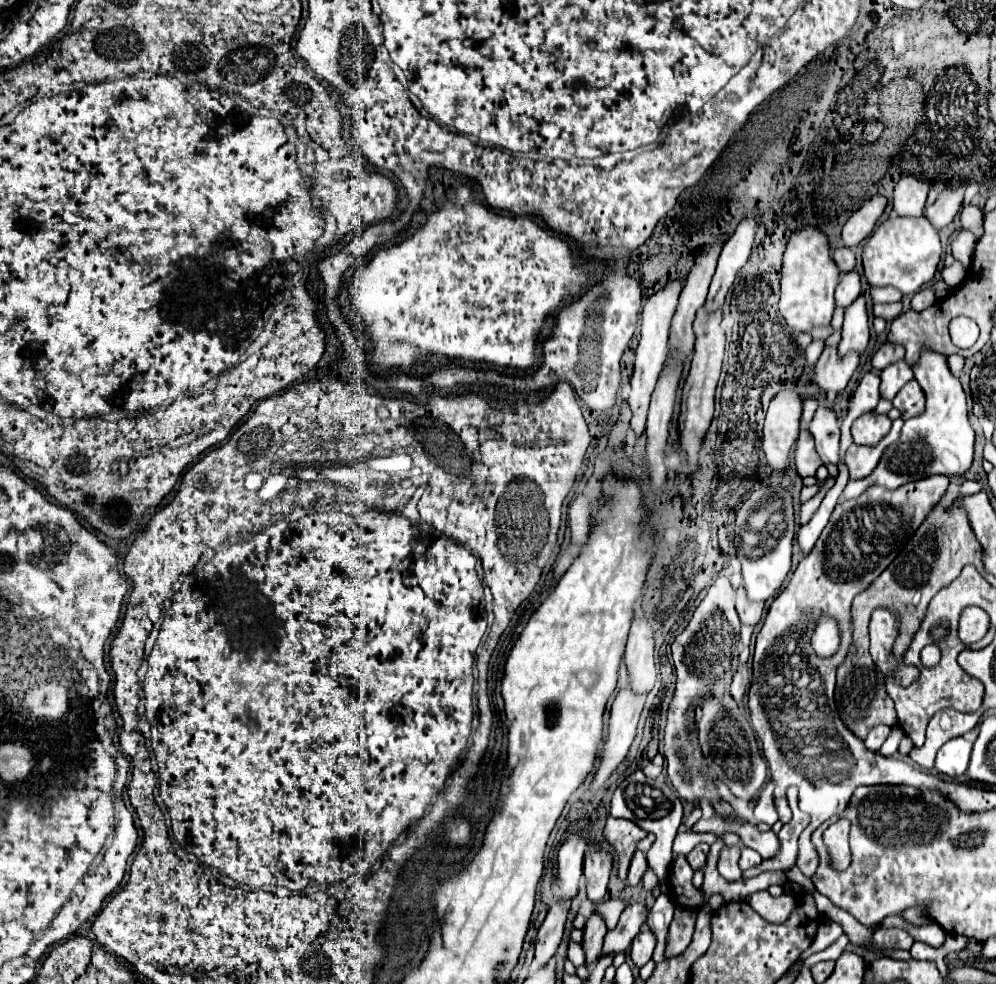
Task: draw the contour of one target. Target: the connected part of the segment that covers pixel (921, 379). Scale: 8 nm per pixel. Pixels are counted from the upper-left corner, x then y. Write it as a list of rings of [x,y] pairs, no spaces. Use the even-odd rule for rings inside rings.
[[[928,350],[920,356],[920,362],[912,370],[914,370],[914,378],[918,380],[918,384],[922,386],[926,394],[924,414],[904,422],[900,438],[884,450],[874,472],[860,482],[852,482],[850,492],[846,488],[842,494],[844,498],[858,498],[872,484],[880,484],[888,490],[896,490],[902,484],[922,480],[932,474],[944,474],[944,476],[956,474],[958,476],[970,468],[972,454],[974,454],[974,430],[968,420],[966,394],[958,378],[950,374],[946,356]]]

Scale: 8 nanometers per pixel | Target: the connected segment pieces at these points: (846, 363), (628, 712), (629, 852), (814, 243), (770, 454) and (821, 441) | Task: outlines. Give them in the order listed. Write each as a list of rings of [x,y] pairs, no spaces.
[[[824,348],[820,360],[814,366],[814,378],[818,388],[826,394],[844,392],[856,366],[858,366],[858,354],[846,354],[846,358],[838,358],[836,348]]]
[[[622,688],[610,708],[610,728],[608,728],[608,740],[604,744],[602,752],[602,764],[596,772],[592,792],[598,790],[610,772],[626,758],[628,748],[636,734],[636,724],[640,718],[642,704],[638,704],[638,696],[632,694],[630,688]]]
[[[608,816],[604,834],[606,834],[608,842],[614,846],[616,854],[618,854],[618,860],[620,860],[618,876],[621,880],[626,880],[630,860],[632,860],[632,856],[636,852],[636,844],[642,838],[646,838],[648,832],[642,830],[640,826],[636,826],[634,822],[630,822],[630,820],[620,820],[620,818]]]
[[[808,228],[790,236],[784,262],[782,262],[782,290],[780,290],[780,314],[794,332],[812,332],[816,326],[828,326],[834,314],[834,290],[838,286],[840,272],[830,258],[828,240],[822,232]]]
[[[780,392],[768,406],[760,434],[762,452],[774,472],[784,472],[790,464],[790,450],[798,438],[802,398],[792,392]]]
[[[820,406],[814,414],[814,420],[810,422],[810,434],[816,442],[816,452],[822,458],[822,462],[834,464],[838,468],[840,464],[840,424],[830,408]]]

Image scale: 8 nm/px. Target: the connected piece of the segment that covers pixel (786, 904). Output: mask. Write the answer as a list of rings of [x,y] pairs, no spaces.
[[[766,890],[754,892],[748,896],[748,904],[768,922],[784,924],[796,908],[796,900],[790,894],[782,894],[780,898],[772,898]]]

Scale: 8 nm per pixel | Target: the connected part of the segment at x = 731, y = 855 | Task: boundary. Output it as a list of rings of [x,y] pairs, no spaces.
[[[724,848],[722,854],[720,854],[720,860],[718,860],[718,870],[720,874],[728,880],[728,882],[736,882],[736,880],[742,880],[742,870],[738,866],[738,860],[740,860],[740,850],[738,848]]]

